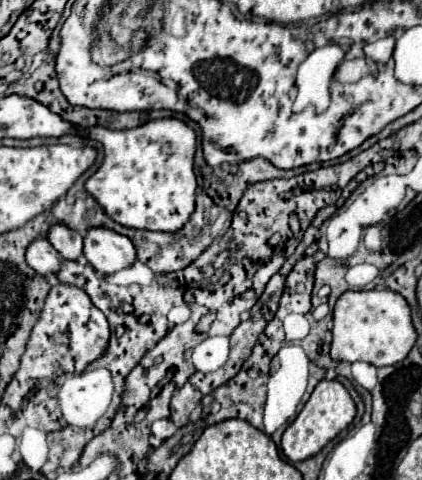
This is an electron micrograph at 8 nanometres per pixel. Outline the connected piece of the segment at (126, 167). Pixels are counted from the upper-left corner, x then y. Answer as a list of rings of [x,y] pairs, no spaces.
[[[153,119],[145,125],[125,131],[111,131],[100,125],[92,127],[89,139],[96,140],[105,149],[105,159],[99,169],[85,183],[87,193],[103,205],[103,211],[119,225],[133,227],[133,229],[147,229],[147,231],[179,231],[191,217],[195,209],[196,189],[198,183],[193,173],[193,157],[197,137],[193,129],[189,129],[179,119]]]

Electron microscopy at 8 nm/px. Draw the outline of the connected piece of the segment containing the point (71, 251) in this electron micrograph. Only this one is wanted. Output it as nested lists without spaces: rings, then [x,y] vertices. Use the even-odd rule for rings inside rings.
[[[55,225],[55,227],[51,227],[47,239],[63,259],[67,259],[67,261],[81,259],[81,255],[83,255],[83,237],[79,233],[75,233],[73,229],[69,229],[65,225]]]

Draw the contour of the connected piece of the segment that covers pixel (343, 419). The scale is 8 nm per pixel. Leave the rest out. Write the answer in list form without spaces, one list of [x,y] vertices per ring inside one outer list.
[[[335,379],[335,381],[321,381],[313,393],[311,399],[305,403],[303,411],[297,415],[297,419],[285,429],[281,449],[291,461],[303,461],[307,457],[317,455],[333,437],[337,437],[349,423],[355,419],[355,403],[349,395],[349,391]]]

